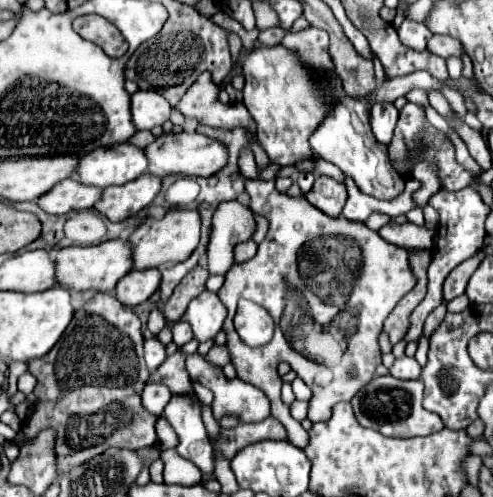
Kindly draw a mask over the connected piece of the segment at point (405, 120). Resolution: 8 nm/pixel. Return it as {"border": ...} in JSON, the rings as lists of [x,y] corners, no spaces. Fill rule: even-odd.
{"border":[[[407,103],[403,109],[401,109],[401,115],[399,115],[399,121],[397,121],[397,127],[395,127],[395,135],[393,135],[393,141],[389,143],[389,159],[395,163],[395,161],[401,161],[405,163],[405,173],[401,173],[403,179],[411,179],[411,171],[417,163],[425,161],[425,163],[431,163],[437,167],[437,173],[439,173],[439,183],[441,183],[441,189],[447,189],[447,191],[459,191],[467,185],[471,185],[475,179],[477,179],[477,173],[471,173],[469,169],[465,169],[457,159],[455,159],[455,145],[449,141],[449,137],[443,133],[443,131],[437,131],[425,117],[425,105],[419,105],[419,103]],[[417,153],[417,157],[413,159],[411,155]]]}

